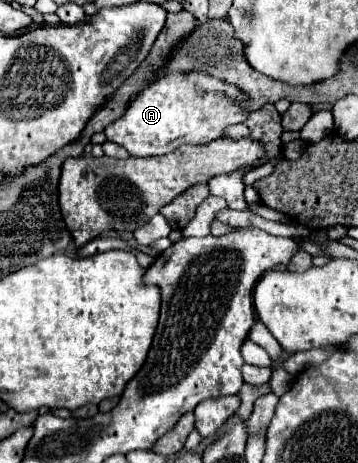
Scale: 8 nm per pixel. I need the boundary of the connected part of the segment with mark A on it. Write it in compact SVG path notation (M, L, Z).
M167 75L137 93L137 97L129 101L125 113L115 123L109 123L103 133L107 135L107 141L123 145L137 157L169 153L181 143L201 145L221 137L225 127L247 119L247 111L241 109L235 99L243 99L243 93L235 87L225 87L225 83L219 83L209 75Z

